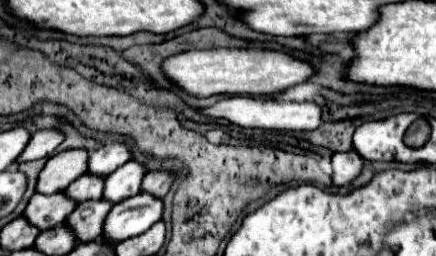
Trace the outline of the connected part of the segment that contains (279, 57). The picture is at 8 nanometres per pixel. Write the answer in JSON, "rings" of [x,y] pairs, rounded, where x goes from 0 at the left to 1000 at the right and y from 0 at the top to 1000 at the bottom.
{"rings":[[[500,188],[500,195],[431,195],[399,211],[372,242],[376,297],[408,336],[417,359],[445,383],[482,383],[495,367],[523,375],[619,375],[661,336],[688,328],[720,289],[716,258],[674,234],[651,203],[624,195],[546,195],[546,188]]]}

